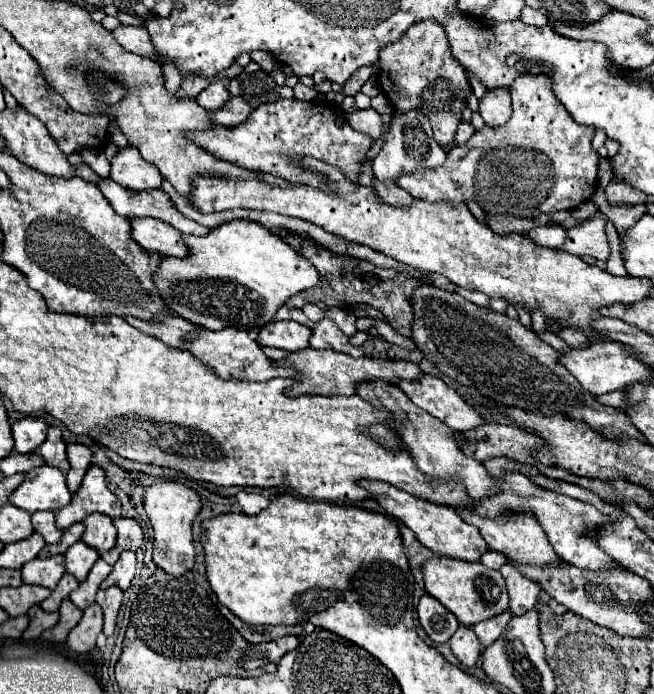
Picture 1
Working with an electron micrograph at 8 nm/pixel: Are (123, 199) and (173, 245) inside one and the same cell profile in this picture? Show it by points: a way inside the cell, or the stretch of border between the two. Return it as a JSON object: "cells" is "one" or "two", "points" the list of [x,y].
{"cells":"two","points":[[128,218],[141,217],[159,219],[161,222],[167,223],[169,226],[175,227],[178,231],[180,231],[181,234]]}

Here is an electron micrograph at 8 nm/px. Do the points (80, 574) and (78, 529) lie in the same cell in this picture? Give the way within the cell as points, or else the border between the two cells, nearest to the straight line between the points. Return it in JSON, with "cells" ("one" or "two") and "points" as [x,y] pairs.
{"cells":"two","points":[[64,554],[68,550],[68,547],[71,547],[72,545],[74,545],[74,543],[77,543],[81,540]]}

